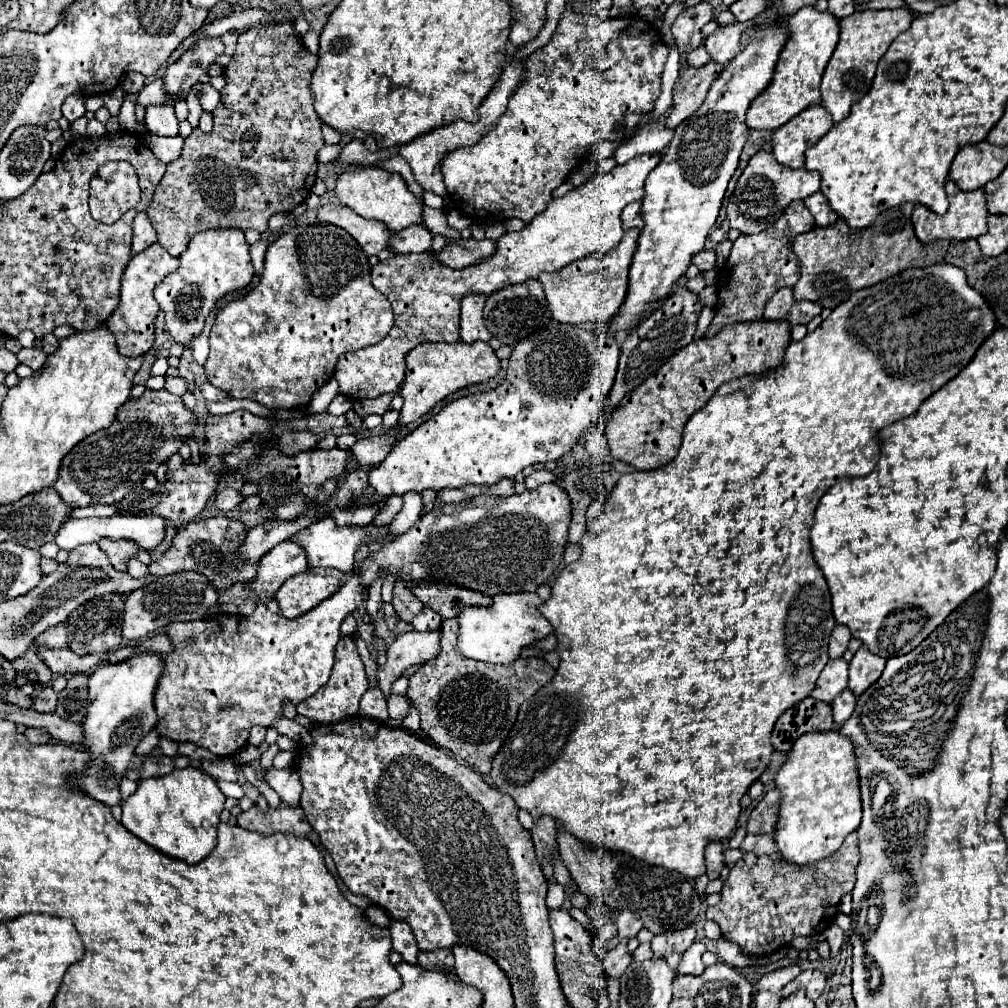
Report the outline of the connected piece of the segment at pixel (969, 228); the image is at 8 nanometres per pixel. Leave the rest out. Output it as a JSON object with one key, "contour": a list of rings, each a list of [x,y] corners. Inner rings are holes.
{"contour":[[[949,180],[949,210],[943,216],[937,216],[935,212],[931,212],[929,208],[925,208],[923,204],[917,204],[913,210],[913,228],[917,238],[927,244],[933,240],[969,240],[969,238],[977,238],[981,234],[987,232],[987,206],[985,206],[985,192],[983,190],[975,190],[975,192],[963,192],[959,190],[959,186]]]}

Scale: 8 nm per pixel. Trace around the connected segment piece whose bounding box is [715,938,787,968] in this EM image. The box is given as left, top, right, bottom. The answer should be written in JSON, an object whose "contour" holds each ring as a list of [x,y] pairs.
{"contour":[[[719,938],[715,942],[715,952],[717,952],[721,962],[725,962],[729,966],[735,966],[735,968],[745,968],[745,966],[765,966],[769,962],[775,962],[775,960],[785,956],[787,948],[781,948],[779,952],[775,952],[775,954],[771,954],[767,958],[747,958],[747,956],[741,954],[741,948],[737,944],[725,940],[725,938]]]}

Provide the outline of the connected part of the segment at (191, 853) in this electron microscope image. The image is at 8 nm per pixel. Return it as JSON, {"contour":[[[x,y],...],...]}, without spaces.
{"contour":[[[187,766],[183,770],[173,770],[167,776],[139,782],[135,794],[121,804],[121,824],[159,852],[187,864],[197,864],[215,848],[223,804],[225,794],[219,790],[217,782],[203,770]]]}

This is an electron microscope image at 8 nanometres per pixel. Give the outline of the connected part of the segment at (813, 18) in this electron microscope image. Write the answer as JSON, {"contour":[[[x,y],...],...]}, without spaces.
{"contour":[[[813,6],[799,8],[799,12],[795,12],[789,18],[789,40],[781,50],[771,84],[761,92],[761,96],[757,96],[751,102],[747,110],[747,126],[757,130],[777,130],[805,108],[819,104],[821,76],[837,46],[837,40],[839,40],[839,18],[835,18],[829,10],[819,12]]]}

